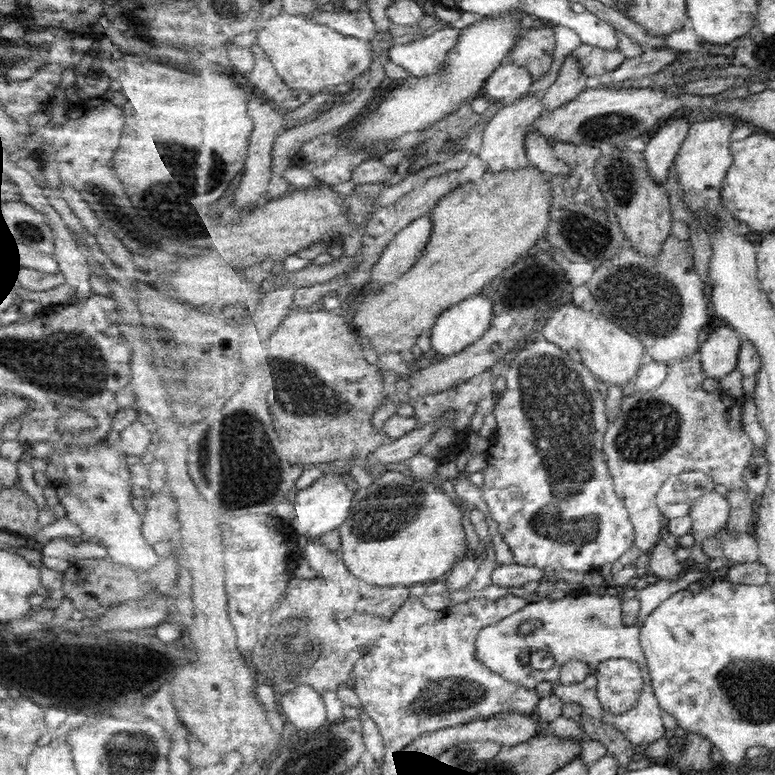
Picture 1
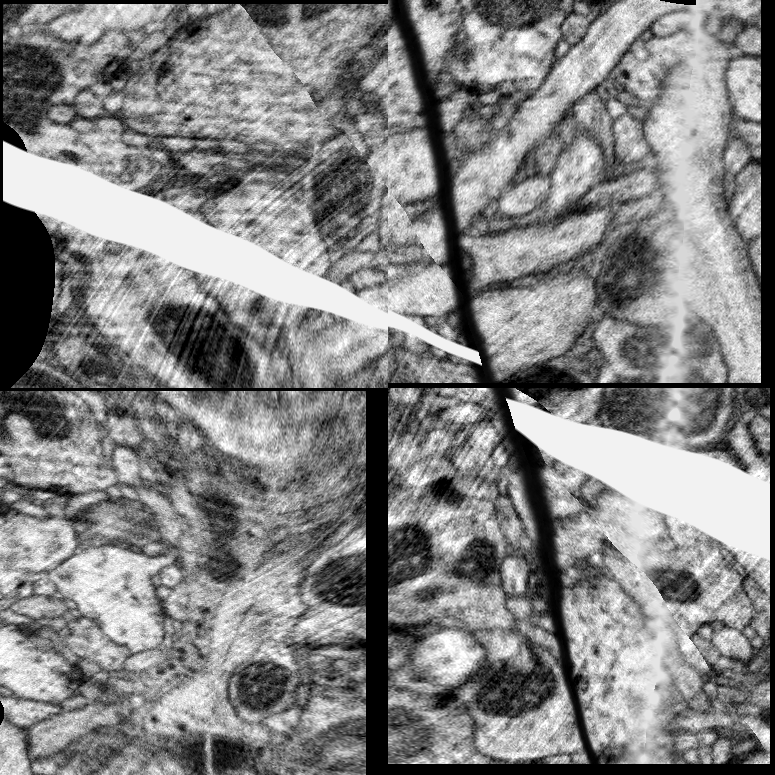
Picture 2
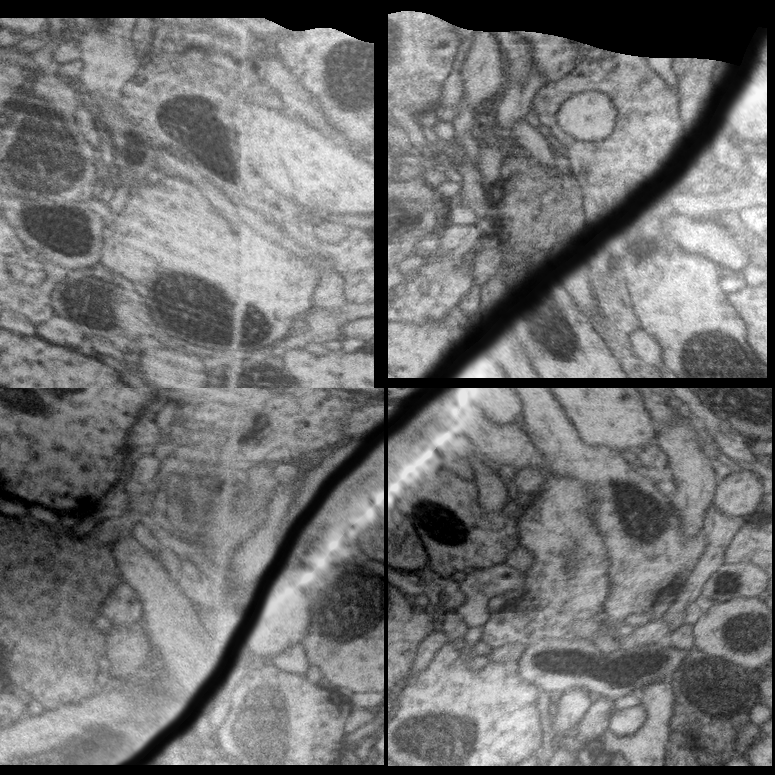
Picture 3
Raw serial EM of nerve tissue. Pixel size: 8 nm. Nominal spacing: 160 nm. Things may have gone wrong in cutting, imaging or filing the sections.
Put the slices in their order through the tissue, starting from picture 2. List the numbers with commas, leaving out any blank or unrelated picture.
2, 1, 3

